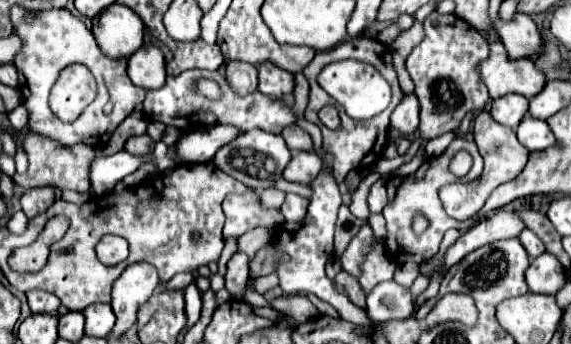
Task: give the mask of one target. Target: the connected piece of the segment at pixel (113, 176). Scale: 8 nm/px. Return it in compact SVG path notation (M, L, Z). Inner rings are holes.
M121 150L111 156L97 156L89 168L93 196L101 198L105 194L111 194L119 180L133 174L147 160L151 160L151 156L137 158L137 156L129 154L127 150Z

